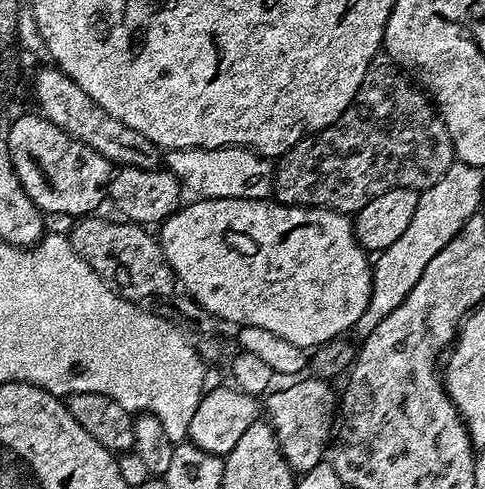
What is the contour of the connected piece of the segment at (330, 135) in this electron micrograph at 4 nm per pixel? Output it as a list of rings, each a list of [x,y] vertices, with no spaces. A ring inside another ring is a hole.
[[[380,50],[369,62],[369,70],[365,70],[353,102],[341,118],[320,132],[311,133],[274,161],[273,196],[278,203],[293,208],[332,208],[334,212],[354,214],[389,190],[413,188],[418,193],[425,191],[445,178],[445,170],[454,163],[453,142],[439,111],[427,93],[408,79],[404,69],[395,64],[386,51]]]

